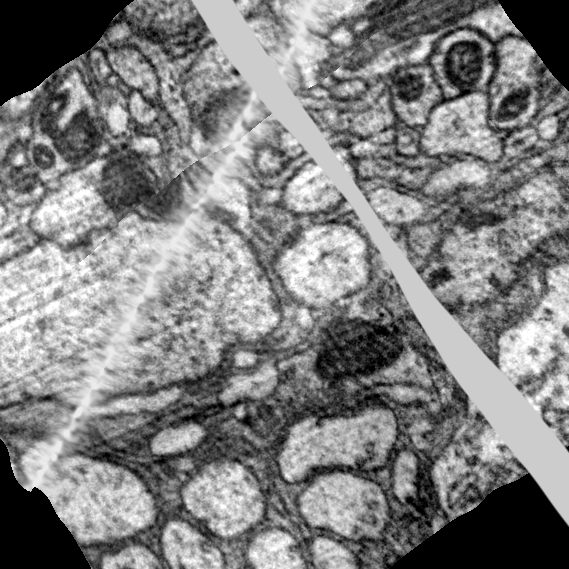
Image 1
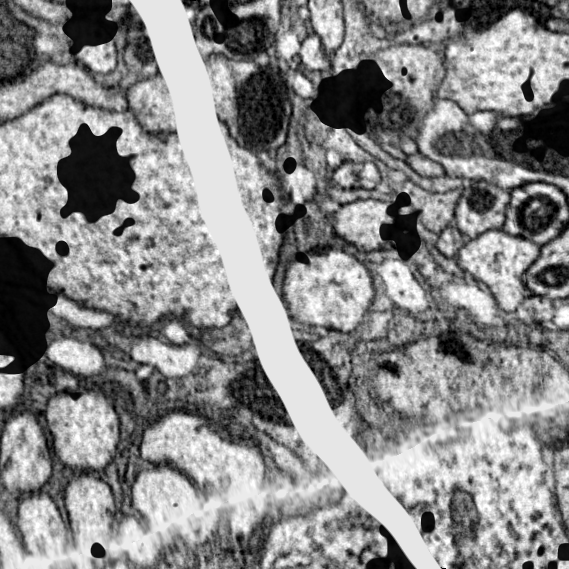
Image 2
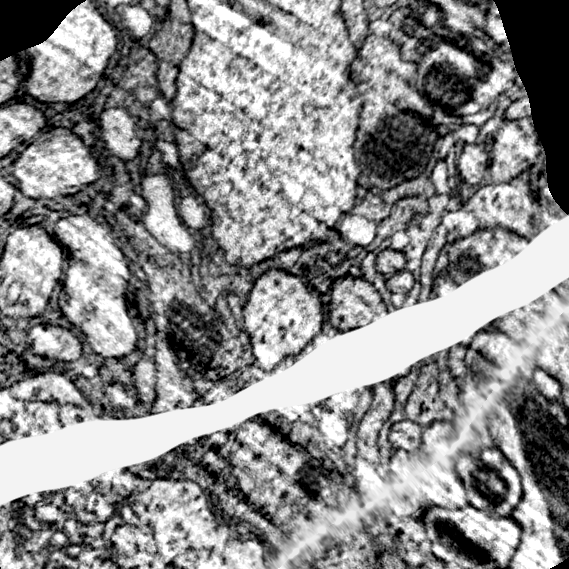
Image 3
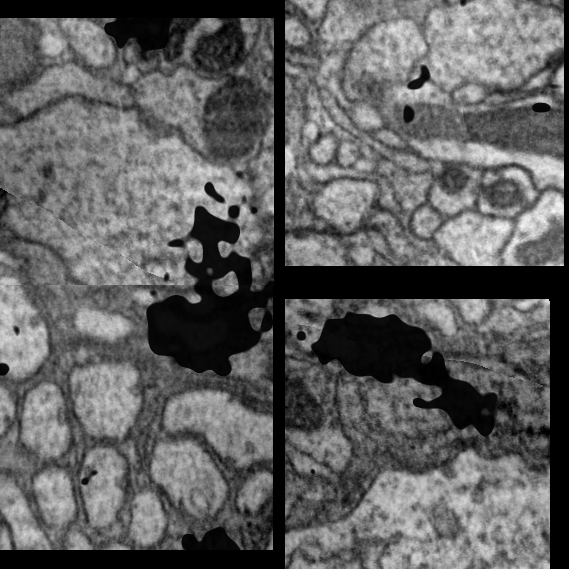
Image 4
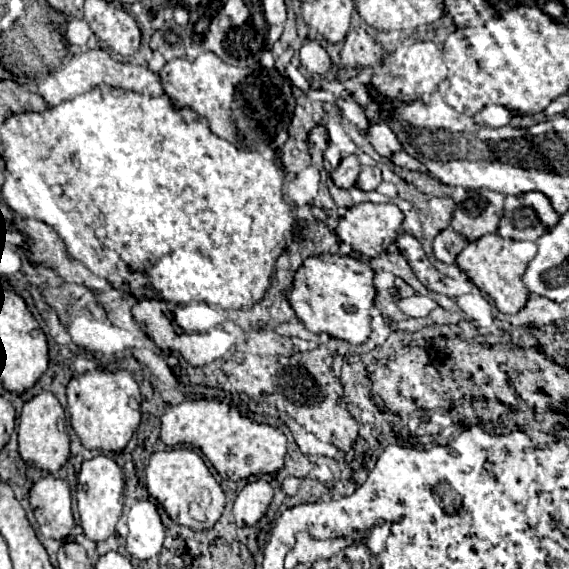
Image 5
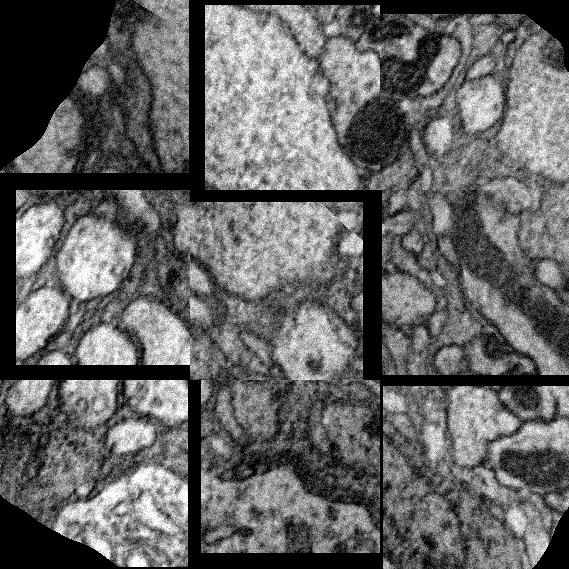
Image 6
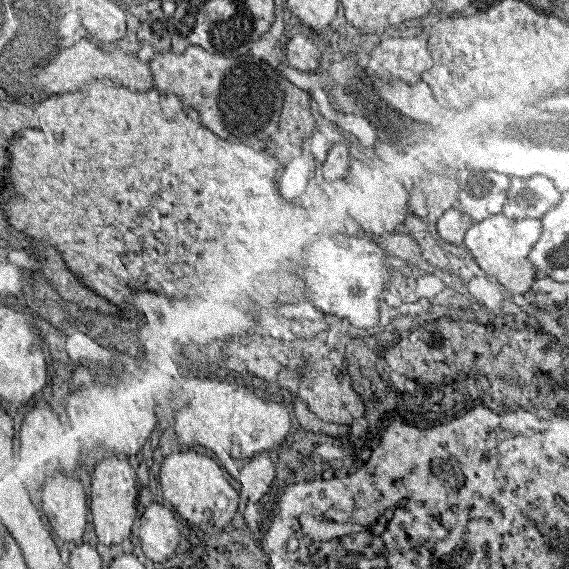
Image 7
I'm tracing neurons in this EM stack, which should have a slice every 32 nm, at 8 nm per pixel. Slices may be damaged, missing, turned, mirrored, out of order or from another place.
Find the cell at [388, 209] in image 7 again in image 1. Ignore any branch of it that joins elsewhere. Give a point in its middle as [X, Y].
[317, 188]

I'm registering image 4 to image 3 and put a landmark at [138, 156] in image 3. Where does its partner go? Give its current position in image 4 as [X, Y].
[130, 323]

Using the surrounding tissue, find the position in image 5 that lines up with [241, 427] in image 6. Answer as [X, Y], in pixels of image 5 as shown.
[330, 442]

